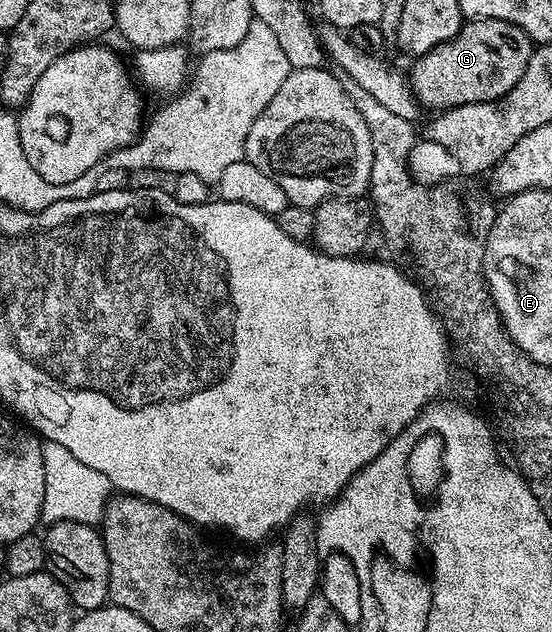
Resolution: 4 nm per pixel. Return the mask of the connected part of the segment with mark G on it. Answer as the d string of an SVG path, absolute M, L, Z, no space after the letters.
M475 18L463 25L462 31L452 40L432 48L426 54L419 54L413 59L414 67L408 70L410 87L416 96L419 107L426 106L433 112L451 110L464 104L476 104L477 102L491 102L502 98L524 76L524 68L528 68L528 60L536 49L535 43L516 24L496 20L495 18Z

